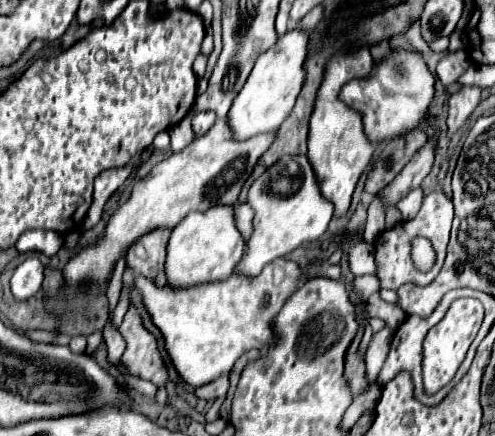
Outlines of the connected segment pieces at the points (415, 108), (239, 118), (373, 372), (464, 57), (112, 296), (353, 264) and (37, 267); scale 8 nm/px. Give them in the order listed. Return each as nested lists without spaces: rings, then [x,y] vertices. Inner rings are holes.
[[[401,51],[395,53],[391,57],[387,57],[383,63],[375,63],[369,81],[359,81],[353,79],[349,81],[343,89],[341,89],[341,101],[345,101],[349,107],[353,107],[355,111],[363,113],[363,125],[365,125],[365,133],[371,141],[385,141],[389,137],[397,137],[409,131],[415,131],[417,125],[421,123],[421,119],[427,113],[427,107],[431,105],[433,97],[435,97],[435,77],[429,73],[427,65],[423,63],[419,53],[409,53],[409,51]]]
[[[295,27],[295,29],[289,29],[283,37],[279,37],[273,49],[257,57],[251,75],[247,77],[243,89],[235,97],[233,107],[227,115],[229,127],[233,131],[233,139],[243,141],[259,133],[277,131],[281,127],[281,123],[291,113],[295,99],[303,87],[307,53],[309,53],[309,33],[301,27]]]
[[[383,327],[381,331],[373,333],[373,339],[367,347],[367,353],[365,353],[365,363],[367,363],[367,377],[369,377],[369,383],[373,385],[381,367],[383,367],[383,361],[385,361],[385,353],[389,353],[389,341],[393,337],[393,331],[389,327]]]
[[[465,51],[447,53],[437,63],[437,77],[443,85],[451,85],[469,69],[469,65],[471,65],[471,61],[469,61],[469,55]]]
[[[119,269],[113,271],[113,279],[111,279],[109,289],[107,289],[107,297],[109,297],[109,307],[111,307],[111,309],[115,309],[115,305],[117,305],[117,301],[119,301],[119,291],[121,291],[121,273],[123,273],[123,271],[119,271]]]
[[[359,241],[359,243],[351,245],[349,253],[347,253],[347,263],[349,263],[349,271],[353,273],[353,277],[375,273],[373,245],[365,243],[365,241]]]
[[[27,257],[23,263],[17,265],[11,277],[11,293],[15,299],[25,301],[33,297],[43,283],[43,265],[37,257]]]

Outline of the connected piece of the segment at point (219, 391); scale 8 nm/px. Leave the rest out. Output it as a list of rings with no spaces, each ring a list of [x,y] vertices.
[[[225,375],[225,377],[217,377],[217,381],[211,381],[211,383],[203,385],[203,387],[197,387],[195,397],[211,401],[211,399],[217,399],[217,397],[225,397],[227,389],[229,389],[229,379]]]

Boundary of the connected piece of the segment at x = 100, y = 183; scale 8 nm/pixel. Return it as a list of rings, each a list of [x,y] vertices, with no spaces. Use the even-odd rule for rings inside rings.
[[[125,165],[125,167],[117,167],[117,169],[107,169],[107,171],[101,171],[95,177],[92,203],[82,225],[84,231],[97,225],[97,221],[101,219],[103,205],[125,183],[125,179],[135,171],[135,167],[137,165]]]

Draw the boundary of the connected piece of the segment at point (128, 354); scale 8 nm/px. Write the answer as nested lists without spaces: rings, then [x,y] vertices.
[[[129,309],[123,325],[119,327],[127,349],[121,355],[119,363],[127,369],[129,375],[147,379],[155,383],[159,389],[165,388],[167,383],[167,367],[157,351],[155,337],[141,325],[141,315],[137,309]]]

